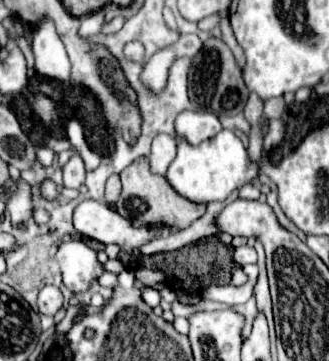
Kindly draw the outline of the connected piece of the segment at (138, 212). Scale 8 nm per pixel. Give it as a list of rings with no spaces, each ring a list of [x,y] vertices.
[[[129,168],[121,174],[123,178],[123,192],[115,204],[117,212],[125,218],[129,218],[135,226],[141,224],[167,224],[171,228],[187,228],[195,218],[199,218],[205,212],[205,204],[195,204],[191,200],[185,200],[183,196],[177,196],[173,188],[169,186],[169,180],[165,176],[151,174],[149,168]]]

